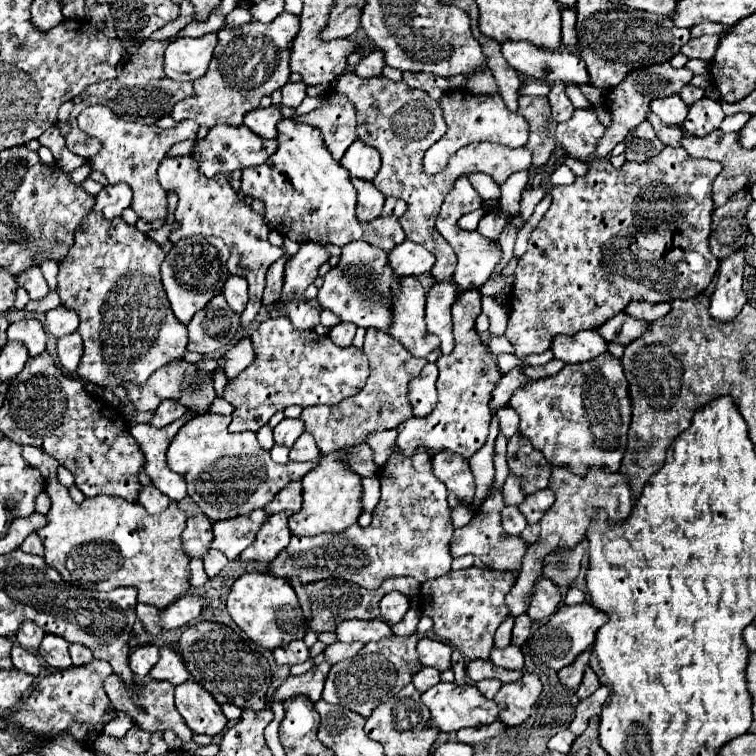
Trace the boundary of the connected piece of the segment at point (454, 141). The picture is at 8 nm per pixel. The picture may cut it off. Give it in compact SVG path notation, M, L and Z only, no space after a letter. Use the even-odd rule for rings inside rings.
M458 88L458 90L448 90L438 100L438 104L444 110L448 132L434 146L430 146L424 154L424 172L428 174L442 172L448 160L452 158L452 154L466 144L494 142L494 144L502 144L508 148L520 148L528 140L528 122L520 114L510 112L504 106L504 100L500 96L472 96L464 88Z

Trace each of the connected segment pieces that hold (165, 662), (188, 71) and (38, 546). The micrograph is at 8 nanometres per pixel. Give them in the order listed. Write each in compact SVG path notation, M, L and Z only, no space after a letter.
M160 648L160 660L156 662L156 668L152 668L150 678L166 680L166 682L178 686L178 684L186 682L190 678L190 674L186 672L186 666L176 650Z
M216 34L170 42L164 54L164 74L172 80L196 80L204 76L216 42Z
M32 534L32 536L28 536L28 540L24 540L24 544L20 546L20 550L28 552L28 554L40 554L42 556L44 546L42 546L42 540L36 534Z

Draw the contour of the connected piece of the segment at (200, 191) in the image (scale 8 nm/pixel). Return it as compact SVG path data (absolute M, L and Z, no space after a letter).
M192 156L184 158L166 158L158 168L158 180L164 190L176 192L180 202L176 208L176 220L180 222L178 230L170 232L170 242L176 244L182 236L190 234L212 234L220 236L224 244L230 248L230 260L228 260L228 272L242 276L248 280L250 286L250 300L246 304L246 310L240 314L242 328L248 328L256 314L262 308L262 295L265 288L266 270L280 258L286 256L284 246L272 246L266 236L268 228L264 224L264 218L256 214L246 202L238 200L238 194L228 184L228 174L206 178L196 170L196 162Z

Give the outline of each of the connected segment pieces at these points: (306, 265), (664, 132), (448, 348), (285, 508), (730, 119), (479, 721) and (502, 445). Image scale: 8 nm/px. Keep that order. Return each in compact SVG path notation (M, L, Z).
M304 242L298 250L298 254L290 256L286 270L284 270L284 286L282 286L282 294L280 294L280 312L292 322L292 326L296 330L312 330L318 322L320 322L320 312L316 308L314 302L306 300L304 290L314 282L314 278L318 276L318 268L330 258L330 254L324 250L322 244L318 242Z
M648 114L648 120L652 122L656 136L664 142L664 146L680 146L680 140L684 138L684 132L680 126L664 126L660 118L656 118L654 114Z
M452 282L434 284L426 296L426 326L428 326L428 332L440 338L442 354L450 354L454 348L450 308L456 302L456 298L458 298L458 292Z
M292 482L276 494L276 498L264 506L264 512L270 516L276 512L300 512L302 508L302 484Z
M738 112L734 116L726 116L720 130L722 132L738 132L748 120L750 120L750 114L744 114L744 112Z
M440 682L436 686L432 686L430 690L426 690L422 694L422 702L428 706L430 710L430 720L428 724L432 724L434 728L438 728L440 732L456 732L460 728L468 728L468 726L484 726L484 724L492 724L498 714L500 714L500 704L496 706L492 700L486 700L476 686L472 684L464 684L464 686L456 686L456 684L446 684Z
M498 434L496 438L496 450L494 450L494 482L490 492L500 492L504 480L508 478L508 464L506 464L506 438L504 434Z

